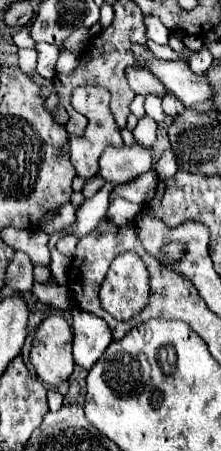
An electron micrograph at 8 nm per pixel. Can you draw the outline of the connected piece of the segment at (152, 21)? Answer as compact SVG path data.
M148 16L146 18L146 36L158 44L168 44L168 30L162 26L162 22L156 16Z

